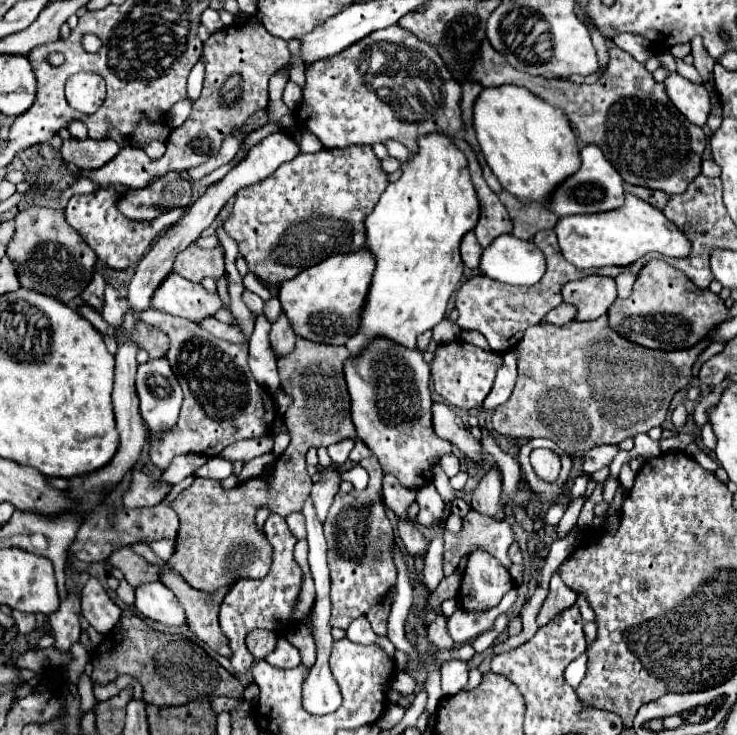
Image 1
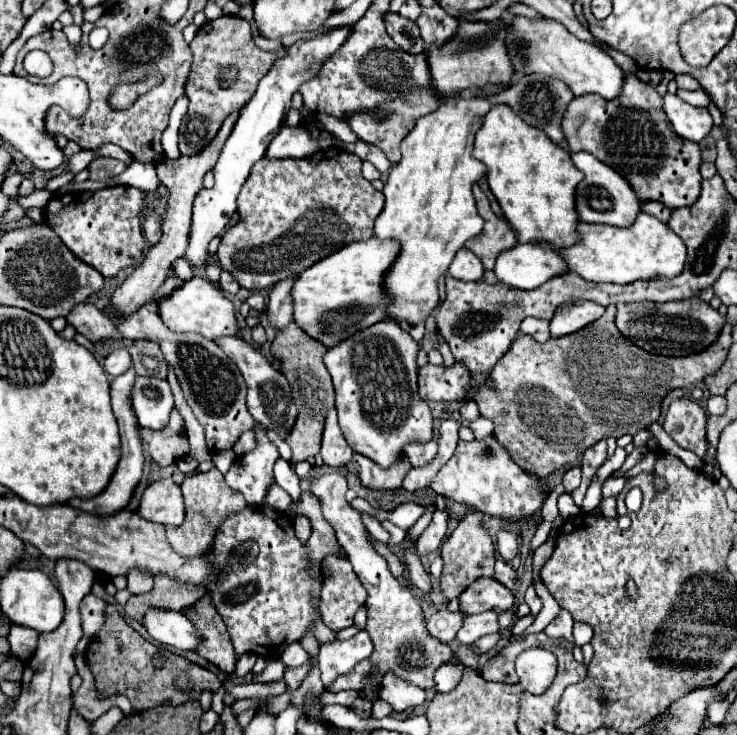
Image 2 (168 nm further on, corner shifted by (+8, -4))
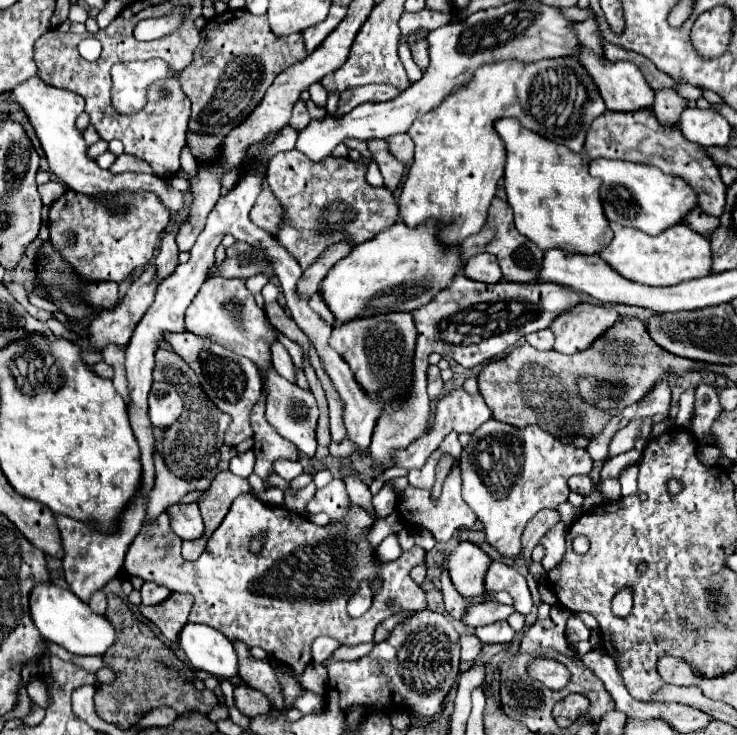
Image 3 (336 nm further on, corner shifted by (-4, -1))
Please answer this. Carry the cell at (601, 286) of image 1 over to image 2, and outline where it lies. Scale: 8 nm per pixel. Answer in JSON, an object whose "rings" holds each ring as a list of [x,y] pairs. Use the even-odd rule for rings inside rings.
{"rings":[[[592,301],[564,303],[556,309],[556,313],[550,321],[550,335],[552,337],[564,337],[564,335],[576,333],[578,329],[594,323],[602,315],[604,315],[604,307],[596,305]]]}

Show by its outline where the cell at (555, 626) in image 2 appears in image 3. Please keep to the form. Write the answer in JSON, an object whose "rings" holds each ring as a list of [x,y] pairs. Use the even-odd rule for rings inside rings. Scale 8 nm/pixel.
{"rings":[[[570,616],[568,624],[566,624],[566,636],[568,636],[568,642],[578,644],[578,642],[582,642],[582,640],[588,640],[588,638],[590,638],[590,630],[582,624],[582,620],[580,620],[580,618]]]}

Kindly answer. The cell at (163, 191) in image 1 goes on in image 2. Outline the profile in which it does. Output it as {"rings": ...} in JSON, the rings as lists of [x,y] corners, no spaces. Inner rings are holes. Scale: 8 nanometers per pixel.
{"rings":[[[152,211],[146,221],[144,221],[144,235],[148,239],[150,245],[156,245],[162,237],[162,219],[158,215],[158,211]]]}

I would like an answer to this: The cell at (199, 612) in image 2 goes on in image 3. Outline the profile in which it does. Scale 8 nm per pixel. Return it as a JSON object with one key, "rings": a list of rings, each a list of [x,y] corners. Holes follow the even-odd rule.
{"rings":[[[234,640],[234,650],[238,654],[238,676],[240,676],[240,680],[246,682],[248,686],[254,686],[260,692],[264,692],[266,696],[270,696],[272,706],[284,710],[286,708],[284,698],[282,698],[282,692],[280,692],[280,686],[278,686],[278,680],[272,672],[270,662],[256,660],[250,654],[250,648],[238,640]]]}

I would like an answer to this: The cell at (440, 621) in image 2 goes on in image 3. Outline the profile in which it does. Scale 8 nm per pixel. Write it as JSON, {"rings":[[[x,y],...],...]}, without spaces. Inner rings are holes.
{"rings":[[[480,602],[480,604],[468,606],[468,610],[462,616],[462,624],[470,628],[478,628],[484,624],[506,620],[512,612],[516,612],[514,606],[506,606],[498,602]]]}

